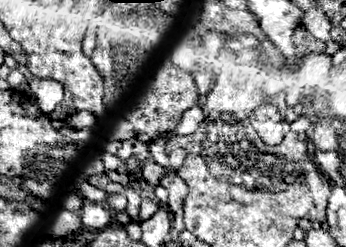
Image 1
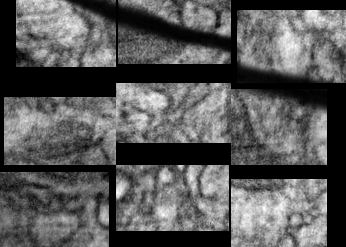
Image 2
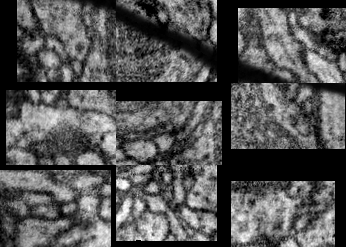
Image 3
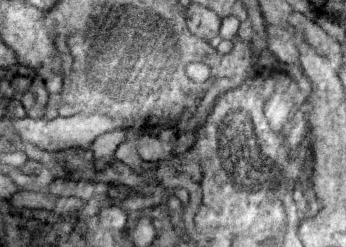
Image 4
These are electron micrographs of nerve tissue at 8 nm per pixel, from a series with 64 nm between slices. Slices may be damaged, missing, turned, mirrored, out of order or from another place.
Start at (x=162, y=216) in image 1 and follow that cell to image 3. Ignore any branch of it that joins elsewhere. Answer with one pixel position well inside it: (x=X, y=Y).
(x=155, y=228)

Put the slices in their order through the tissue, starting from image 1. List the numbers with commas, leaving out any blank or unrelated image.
1, 2, 3, 4

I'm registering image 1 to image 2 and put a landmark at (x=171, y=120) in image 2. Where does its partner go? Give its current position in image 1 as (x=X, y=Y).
(x=142, y=153)

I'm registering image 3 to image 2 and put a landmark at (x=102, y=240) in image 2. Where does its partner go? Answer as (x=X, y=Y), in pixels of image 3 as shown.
(x=105, y=236)

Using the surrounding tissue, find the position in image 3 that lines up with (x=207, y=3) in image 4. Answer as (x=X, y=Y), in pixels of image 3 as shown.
(x=184, y=24)

